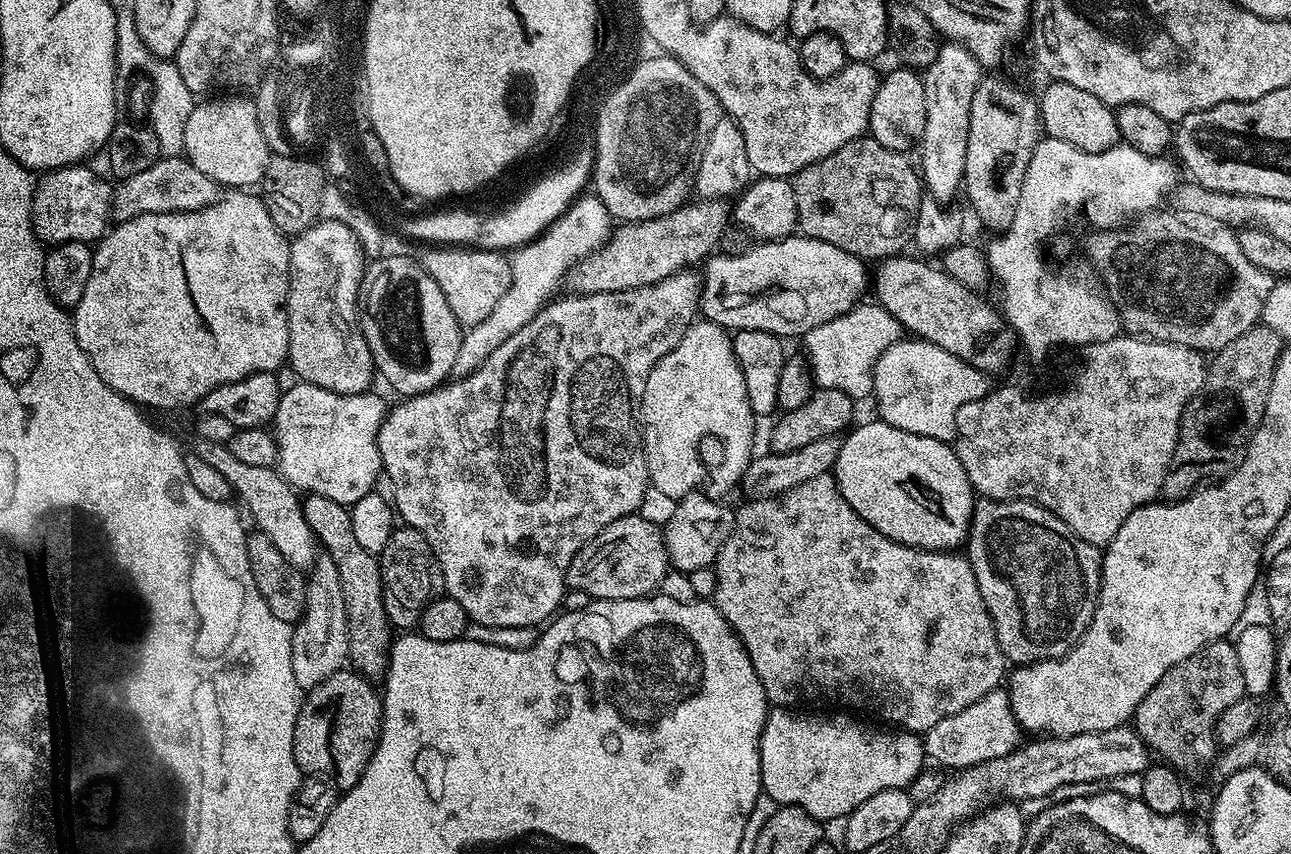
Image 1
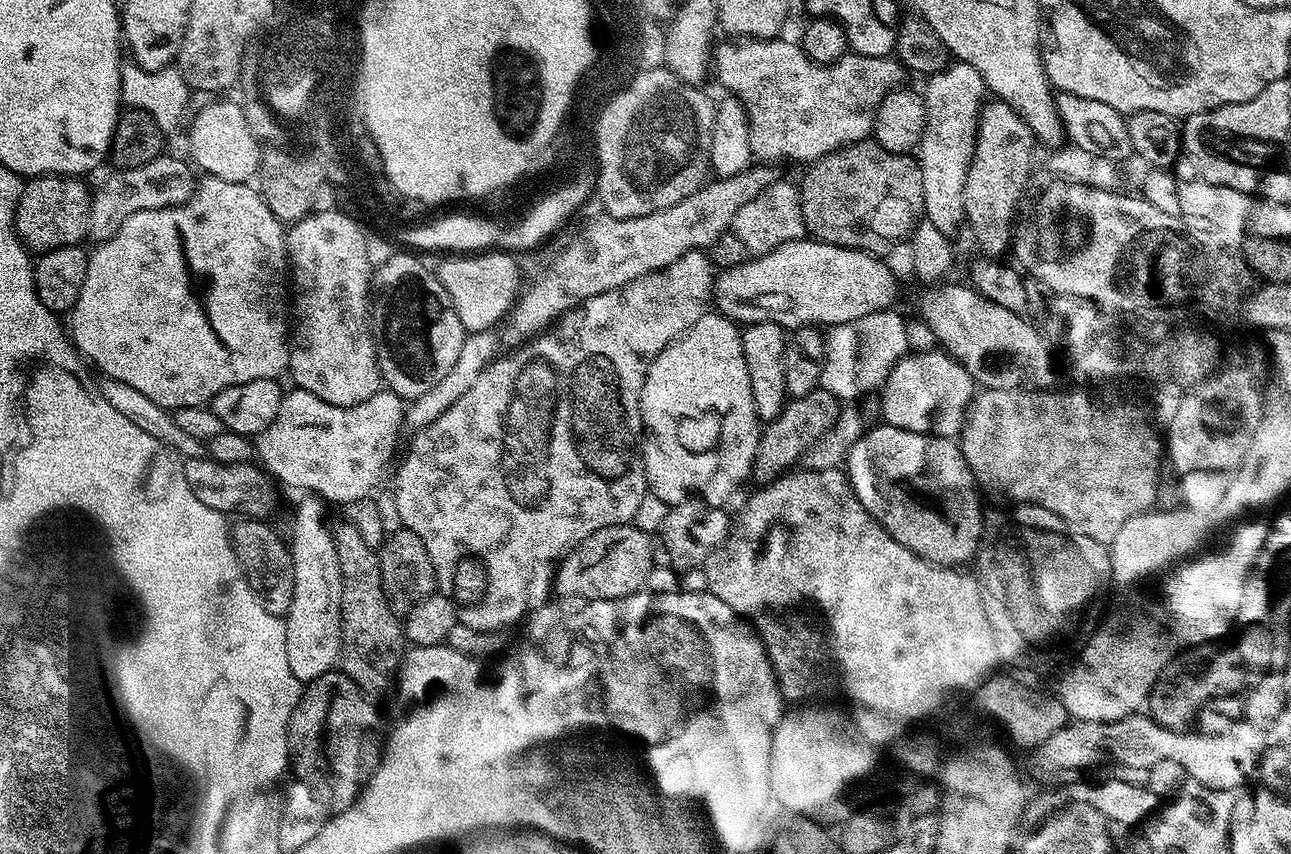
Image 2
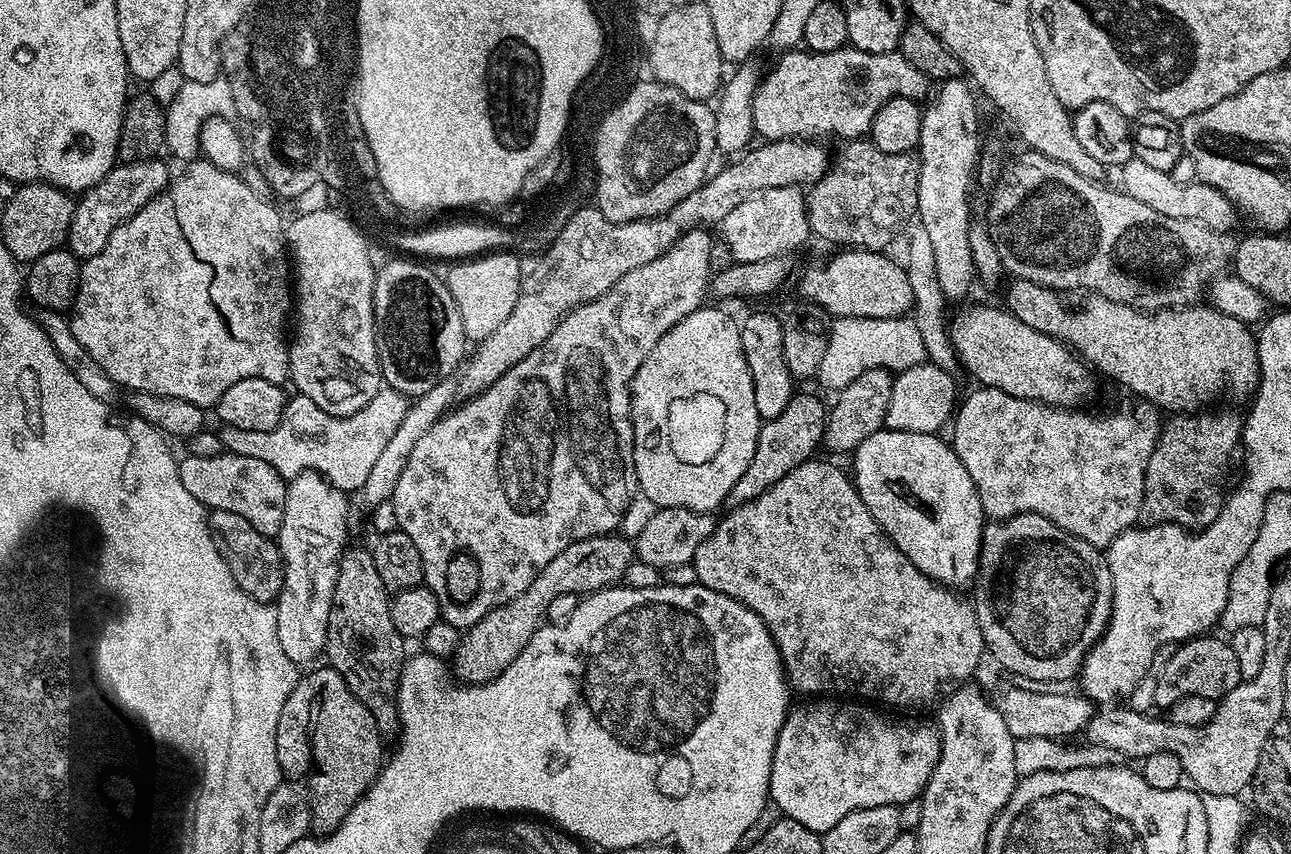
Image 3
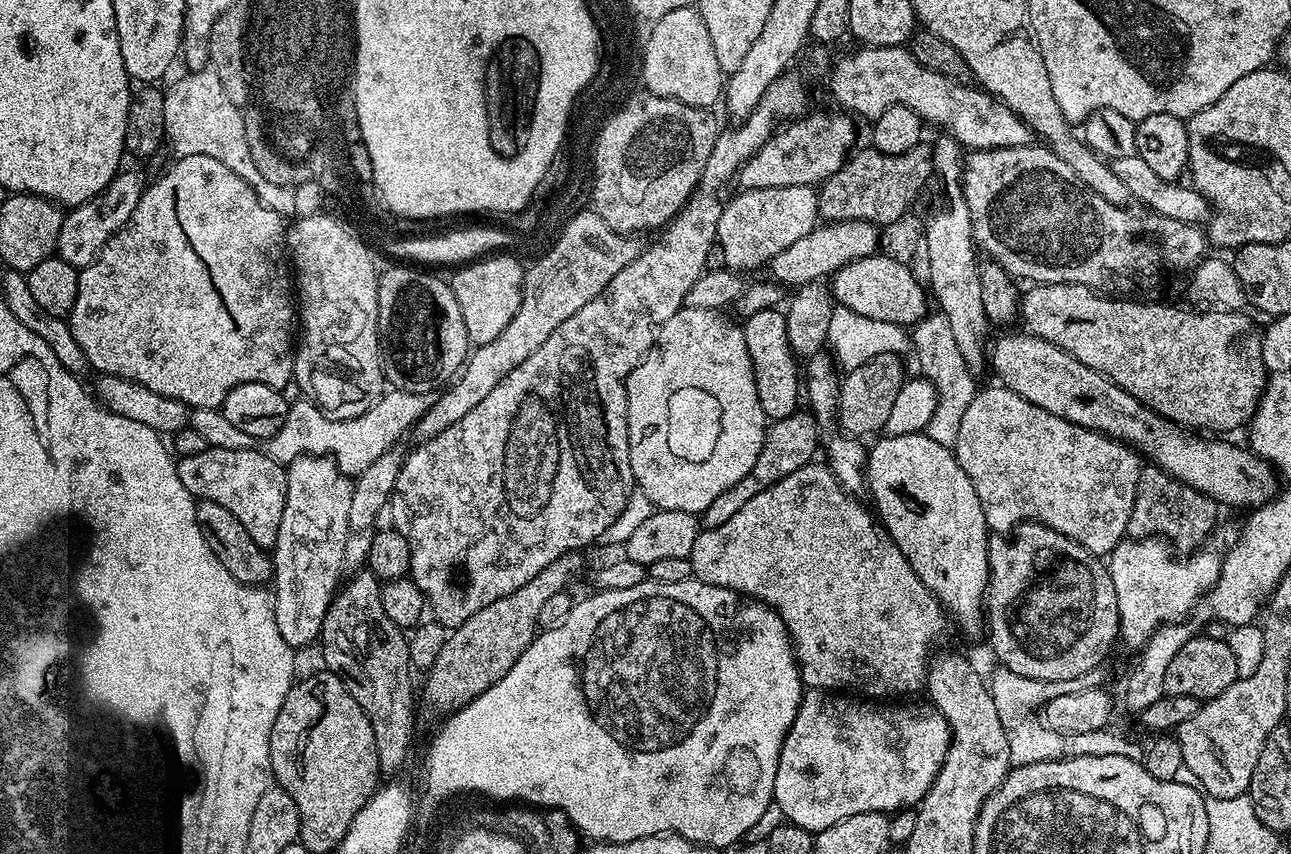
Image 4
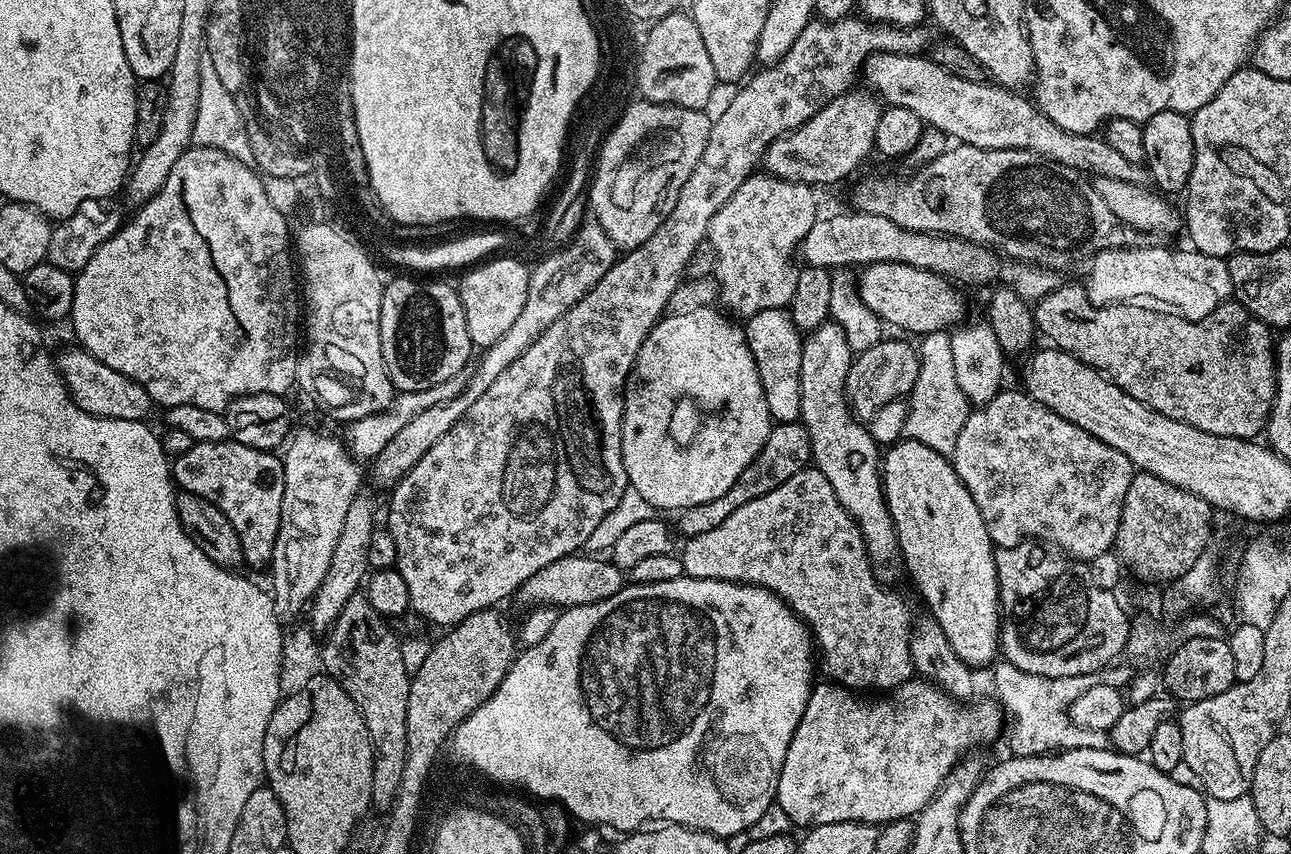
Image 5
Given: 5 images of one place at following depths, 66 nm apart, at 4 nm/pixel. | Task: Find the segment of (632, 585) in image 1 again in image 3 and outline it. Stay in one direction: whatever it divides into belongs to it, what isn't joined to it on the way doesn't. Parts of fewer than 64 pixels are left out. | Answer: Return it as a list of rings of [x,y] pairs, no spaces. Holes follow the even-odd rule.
[[[623,534],[591,536],[566,546],[566,550],[550,561],[550,566],[530,582],[521,596],[490,610],[486,618],[461,635],[456,653],[450,657],[455,675],[466,684],[485,684],[498,678],[512,665],[514,658],[526,650],[530,638],[534,638],[536,629],[541,627],[553,598],[558,598],[558,594],[600,592],[603,588],[619,585],[633,559],[633,541]]]

